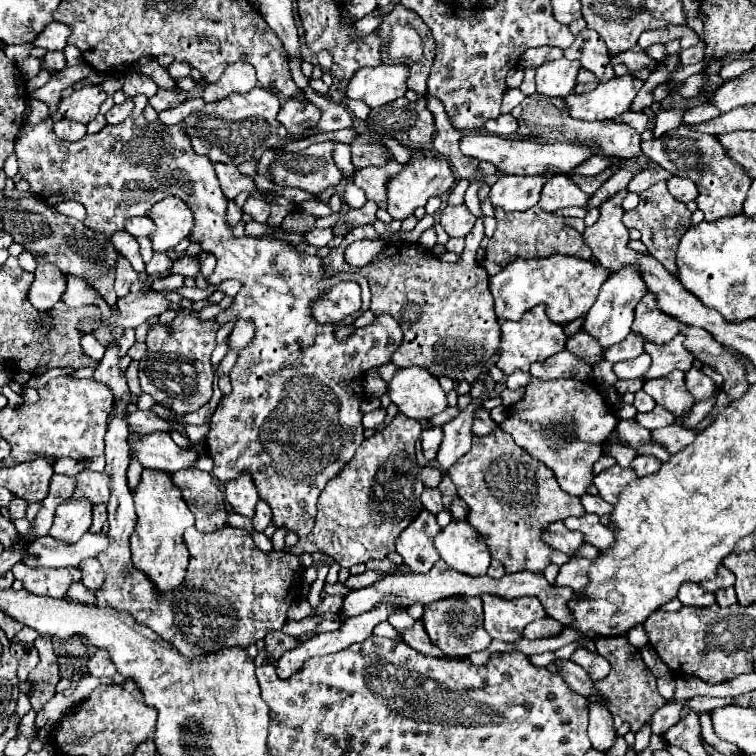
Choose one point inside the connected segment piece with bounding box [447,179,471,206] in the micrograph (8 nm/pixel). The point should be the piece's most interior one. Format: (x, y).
(456, 197)

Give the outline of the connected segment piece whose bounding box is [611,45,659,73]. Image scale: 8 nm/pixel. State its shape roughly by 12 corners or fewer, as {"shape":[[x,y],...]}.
{"shape":[[639,45],[611,57],[611,63],[625,63],[631,73],[657,69],[659,61]]}

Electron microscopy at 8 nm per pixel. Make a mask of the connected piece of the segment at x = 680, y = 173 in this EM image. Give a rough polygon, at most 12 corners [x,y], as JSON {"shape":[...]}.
{"shape":[[681,123],[641,149],[699,187],[705,221],[743,211],[751,179]]}

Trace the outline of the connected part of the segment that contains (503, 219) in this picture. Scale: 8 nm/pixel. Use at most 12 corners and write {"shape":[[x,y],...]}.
{"shape":[[537,205],[495,209],[489,261],[590,260],[582,234]]}

